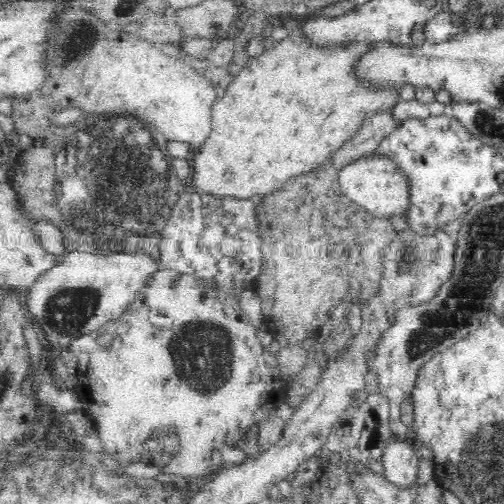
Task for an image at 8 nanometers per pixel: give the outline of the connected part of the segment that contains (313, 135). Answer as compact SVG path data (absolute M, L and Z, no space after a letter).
M298 26L291 28L290 36L286 36L284 40L276 42L272 52L266 50L262 56L258 58L252 58L248 60L246 68L234 78L234 82L228 86L228 90L225 90L225 94L222 98L219 98L214 102L212 106L212 124L214 124L214 130L212 130L212 136L193 152L189 161L191 168L189 179L187 180L188 189L194 192L208 192L215 194L215 196L234 196L235 198L264 198L265 195L270 195L273 192L280 191L282 188L292 179L296 179L300 175L304 175L309 171L318 169L318 166L324 165L324 162L329 160L332 153L335 153L345 142L348 142L351 138L356 136L360 126L362 126L364 120L368 117L378 114L378 112L384 112L389 110L398 102L398 96L400 96L400 89L398 87L372 87L372 81L370 79L360 79L356 68L358 68L358 62L372 50L374 46L372 43L366 44L330 44L330 46L314 46L312 40L300 30Z

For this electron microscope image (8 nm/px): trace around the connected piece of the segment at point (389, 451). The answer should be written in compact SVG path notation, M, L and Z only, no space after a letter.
M395 435L388 440L382 456L382 474L402 489L417 487L421 457L412 441L399 440Z

